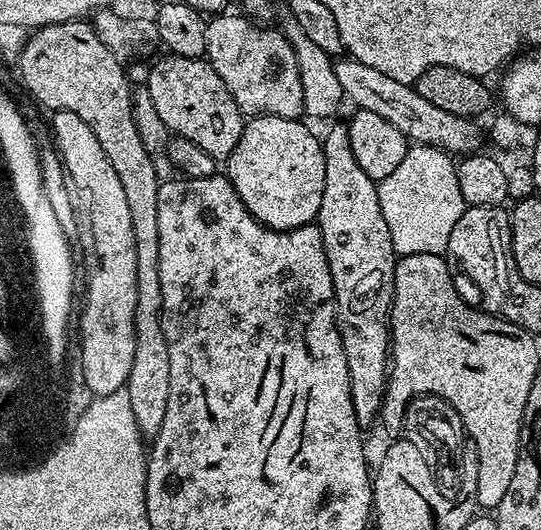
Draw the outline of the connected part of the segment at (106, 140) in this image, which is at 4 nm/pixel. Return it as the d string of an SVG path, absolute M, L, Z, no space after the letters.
M86 19L33 30L16 65L22 68L21 84L39 101L34 100L42 109L72 111L72 115L84 119L84 123L92 127L92 135L100 139L104 155L108 155L120 184L124 186L128 211L132 215L132 235L136 237L136 355L132 358L132 371L128 371L124 392L128 395L132 416L136 418L136 427L143 438L153 439L160 427L164 427L164 411L168 411L170 394L168 343L164 339L161 319L159 231L156 224L156 195L160 182L154 157L136 125L132 84L122 70L123 62L100 41L93 24Z

